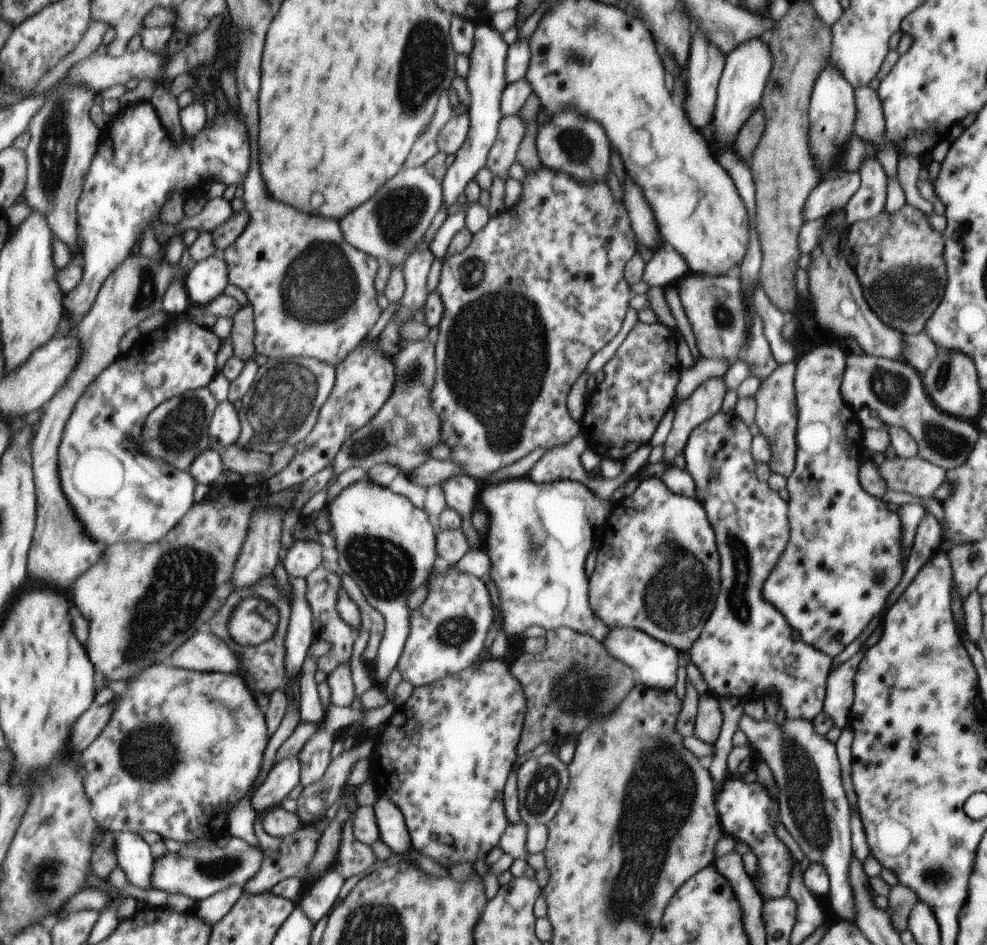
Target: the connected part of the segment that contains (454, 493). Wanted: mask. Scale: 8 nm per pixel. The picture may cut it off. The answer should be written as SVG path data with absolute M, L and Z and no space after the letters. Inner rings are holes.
M455 474L449 480L440 485L444 494L447 507L453 508L461 518L461 532L465 536L465 542L469 544L470 550L479 549L479 534L471 526L471 513L477 508L476 495L480 483L468 474Z

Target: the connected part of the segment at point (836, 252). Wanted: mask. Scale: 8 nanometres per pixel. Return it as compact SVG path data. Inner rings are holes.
M842 211L829 212L827 222L825 222L825 230L821 234L821 246L817 246L811 256L811 266L807 269L809 276L809 290L811 290L811 298L815 304L815 320L819 326L827 328L829 332L837 334L837 336L849 336L853 338L867 354L873 356L885 356L887 360L895 360L895 362L904 362L901 356L903 350L903 338L905 335L897 332L895 328L889 328L883 322L877 320L877 316L867 308L867 302L861 296L861 285L858 283L857 274L854 268L847 262L846 250L841 250L840 242L843 239L847 223L845 215Z

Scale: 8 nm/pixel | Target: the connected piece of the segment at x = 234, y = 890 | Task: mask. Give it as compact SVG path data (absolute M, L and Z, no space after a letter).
M230 886L213 896L196 903L195 911L207 924L217 924L225 918L229 911L238 903L244 895L244 889L240 886Z

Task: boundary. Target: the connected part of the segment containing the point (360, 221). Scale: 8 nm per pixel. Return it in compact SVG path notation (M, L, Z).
M423 165L399 171L379 188L367 204L359 204L339 221L347 242L376 260L385 260L390 268L402 266L418 246L431 218L441 206L441 186Z

